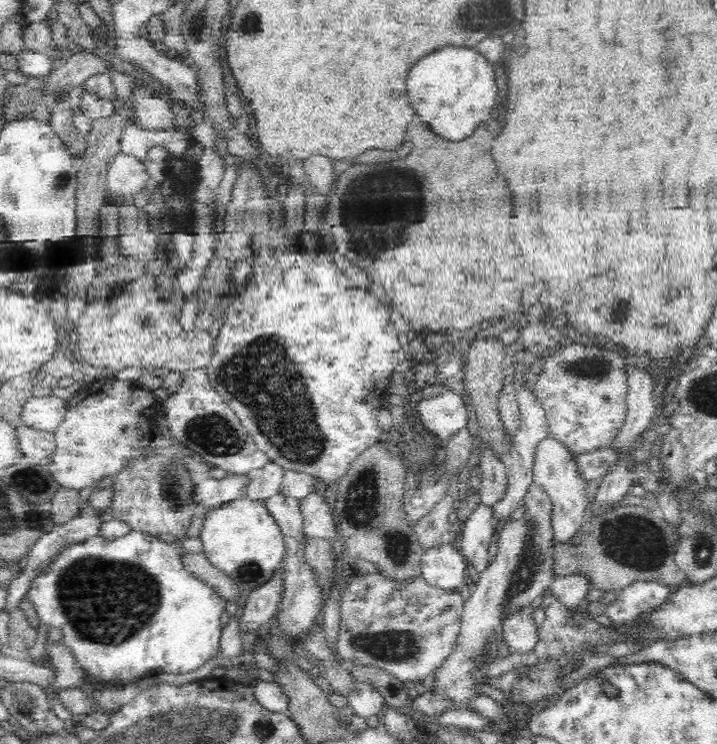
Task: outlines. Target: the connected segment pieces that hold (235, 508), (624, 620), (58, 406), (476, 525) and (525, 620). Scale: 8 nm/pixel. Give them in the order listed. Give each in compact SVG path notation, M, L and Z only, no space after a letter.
M250 498L236 499L212 509L203 519L203 527L199 537L204 543L204 556L214 566L234 577L238 586L249 593L264 586L277 575L286 554L286 537L284 537L283 528L280 528L278 521L264 506L264 502Z
M635 580L607 597L605 615L614 625L624 627L663 603L669 592L670 587L658 581Z
M31 396L26 399L21 412L21 425L40 431L55 433L62 425L68 405L62 398Z
M480 503L465 520L464 530L458 541L463 557L474 566L478 573L484 573L490 565L488 545L496 537L492 519L492 507Z
M536 606L520 607L502 617L502 640L512 651L527 653L538 640L538 625L534 620Z

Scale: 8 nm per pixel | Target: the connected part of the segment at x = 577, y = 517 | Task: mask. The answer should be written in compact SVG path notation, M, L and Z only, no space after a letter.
M552 436L544 438L536 448L533 482L542 485L542 488L552 499L552 528L554 529L555 542L568 544L568 542L575 540L588 521L586 508L591 503L591 497L586 492L586 480L580 477L575 455L558 439Z

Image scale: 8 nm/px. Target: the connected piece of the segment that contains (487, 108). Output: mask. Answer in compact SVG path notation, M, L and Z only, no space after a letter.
M444 48L418 60L406 78L408 102L422 122L442 140L462 140L470 136L482 120L490 120L496 106L498 88L492 64L472 48Z

